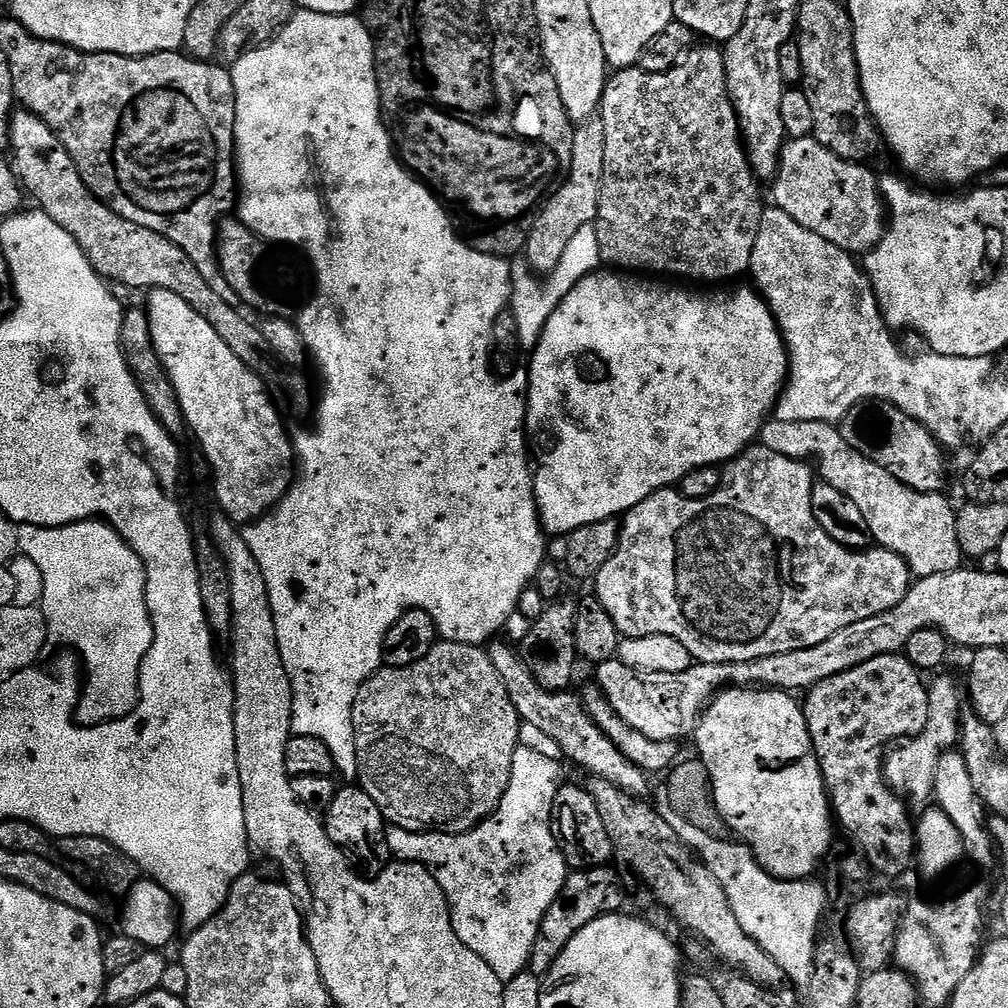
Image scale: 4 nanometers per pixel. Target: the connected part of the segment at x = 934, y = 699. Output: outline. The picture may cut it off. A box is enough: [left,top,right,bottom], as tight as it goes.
[884,676,962,806]

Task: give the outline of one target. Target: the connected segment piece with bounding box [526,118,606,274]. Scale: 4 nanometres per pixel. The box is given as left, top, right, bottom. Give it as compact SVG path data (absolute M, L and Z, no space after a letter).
M598 118L583 121L574 131L574 146L568 177L564 179L560 189L544 201L544 209L538 214L528 235L526 264L533 273L552 272L558 266L558 262L562 262L562 254L566 254L566 246L570 246L574 234L578 234L582 226L595 225L602 198L605 162L606 126Z

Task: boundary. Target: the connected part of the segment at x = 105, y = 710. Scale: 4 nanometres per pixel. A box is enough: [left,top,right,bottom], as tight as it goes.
[17,518,154,728]

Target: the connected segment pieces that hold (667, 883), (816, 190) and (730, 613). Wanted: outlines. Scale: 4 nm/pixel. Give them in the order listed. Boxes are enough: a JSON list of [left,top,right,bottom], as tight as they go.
[[586,778,786,989],[771,136,886,254],[594,446,914,664]]

